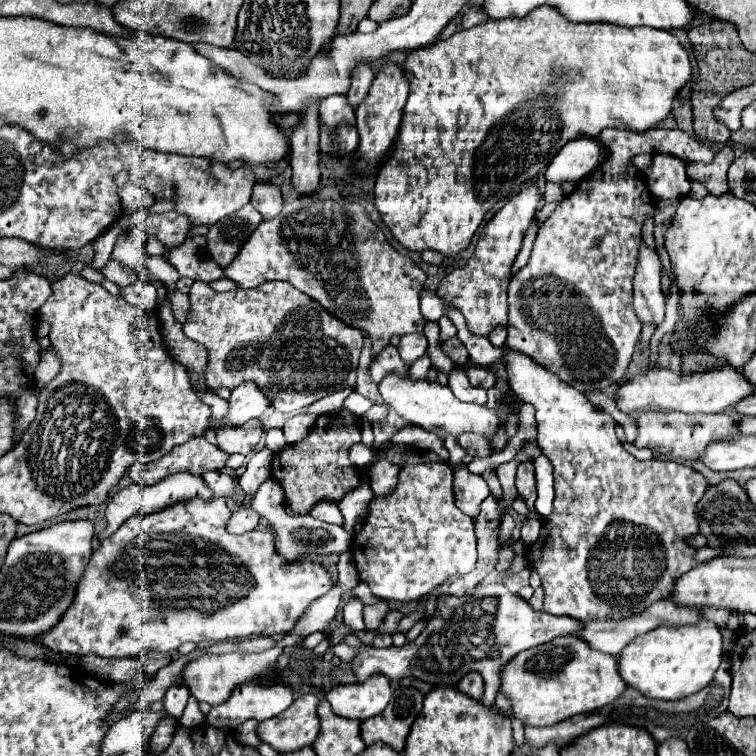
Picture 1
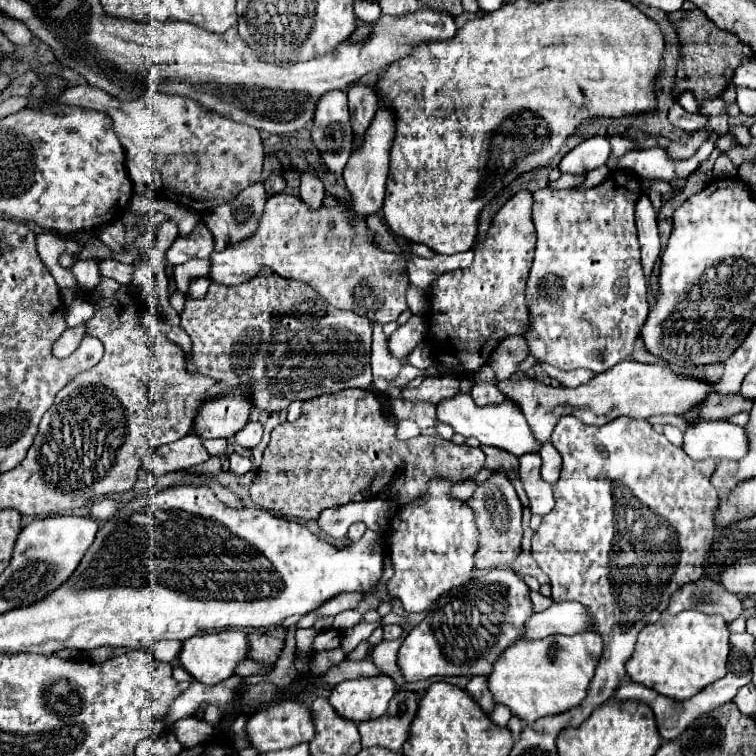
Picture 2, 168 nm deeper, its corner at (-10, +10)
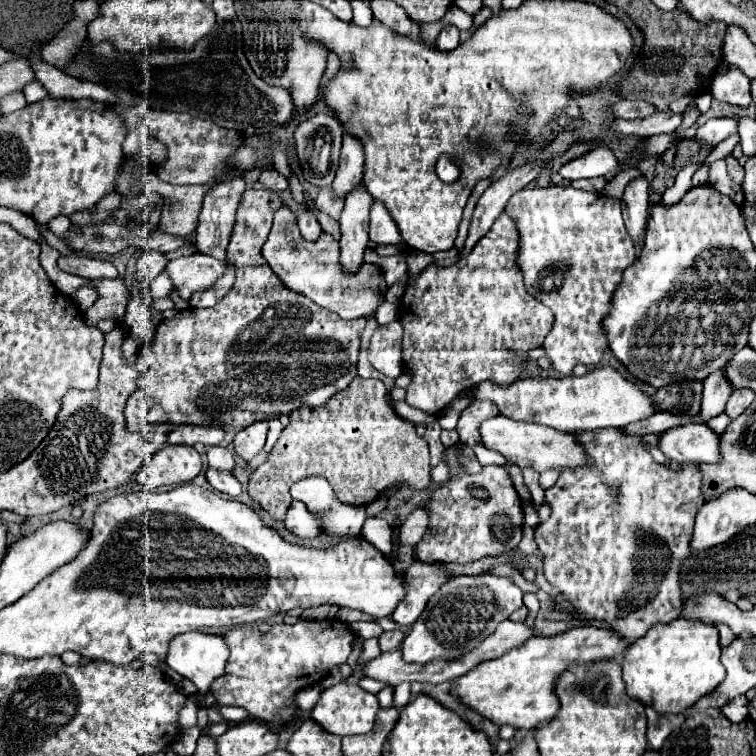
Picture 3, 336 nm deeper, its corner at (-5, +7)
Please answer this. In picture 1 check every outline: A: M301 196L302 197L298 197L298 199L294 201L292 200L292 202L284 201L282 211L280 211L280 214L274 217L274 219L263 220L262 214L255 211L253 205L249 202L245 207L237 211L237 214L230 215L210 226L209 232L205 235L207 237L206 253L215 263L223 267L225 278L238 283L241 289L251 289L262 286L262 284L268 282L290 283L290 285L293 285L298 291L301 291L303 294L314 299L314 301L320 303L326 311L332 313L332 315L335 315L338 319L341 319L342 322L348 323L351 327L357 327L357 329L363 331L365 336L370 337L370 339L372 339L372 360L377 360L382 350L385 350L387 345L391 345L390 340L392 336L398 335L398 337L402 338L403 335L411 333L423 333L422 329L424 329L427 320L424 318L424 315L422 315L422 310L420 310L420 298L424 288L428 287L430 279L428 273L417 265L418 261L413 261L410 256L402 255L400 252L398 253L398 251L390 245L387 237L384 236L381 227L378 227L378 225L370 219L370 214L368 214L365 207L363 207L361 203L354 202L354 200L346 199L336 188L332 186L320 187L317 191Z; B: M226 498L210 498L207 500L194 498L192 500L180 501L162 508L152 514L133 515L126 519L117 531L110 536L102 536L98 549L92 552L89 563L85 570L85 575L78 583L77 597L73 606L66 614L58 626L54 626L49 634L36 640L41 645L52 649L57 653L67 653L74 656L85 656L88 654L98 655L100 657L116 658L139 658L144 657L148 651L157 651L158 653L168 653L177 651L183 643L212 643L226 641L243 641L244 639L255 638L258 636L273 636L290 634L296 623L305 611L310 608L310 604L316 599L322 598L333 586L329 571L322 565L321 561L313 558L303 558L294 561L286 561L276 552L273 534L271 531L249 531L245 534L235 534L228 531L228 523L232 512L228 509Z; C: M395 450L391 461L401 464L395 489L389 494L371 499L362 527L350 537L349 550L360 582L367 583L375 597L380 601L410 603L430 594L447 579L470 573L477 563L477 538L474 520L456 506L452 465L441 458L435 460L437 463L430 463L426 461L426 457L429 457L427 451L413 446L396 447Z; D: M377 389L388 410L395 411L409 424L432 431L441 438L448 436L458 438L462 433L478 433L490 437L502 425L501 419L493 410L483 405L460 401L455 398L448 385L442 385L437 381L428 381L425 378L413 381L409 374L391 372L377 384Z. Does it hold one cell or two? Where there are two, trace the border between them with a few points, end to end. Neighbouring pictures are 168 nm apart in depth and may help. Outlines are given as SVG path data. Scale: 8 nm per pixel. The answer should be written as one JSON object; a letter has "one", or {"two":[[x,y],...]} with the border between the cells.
{"A":{"two":[[262,219],[243,243],[233,260],[228,266],[223,268]]},"B":"one","C":"one","D":"one"}

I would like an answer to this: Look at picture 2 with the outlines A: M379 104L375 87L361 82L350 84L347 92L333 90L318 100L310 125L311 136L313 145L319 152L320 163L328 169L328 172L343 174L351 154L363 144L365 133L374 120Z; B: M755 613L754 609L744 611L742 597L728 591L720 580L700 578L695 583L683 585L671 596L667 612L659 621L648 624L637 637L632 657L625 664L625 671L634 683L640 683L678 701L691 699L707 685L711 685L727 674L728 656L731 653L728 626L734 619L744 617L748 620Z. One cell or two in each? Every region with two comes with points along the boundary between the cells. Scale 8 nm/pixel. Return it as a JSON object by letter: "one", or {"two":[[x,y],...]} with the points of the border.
{"A":{"two":[[347,92],[346,100],[353,137],[351,145],[353,151]]},"B":{"two":[[663,616],[691,609],[705,612],[709,615],[720,615],[727,624]]}}

